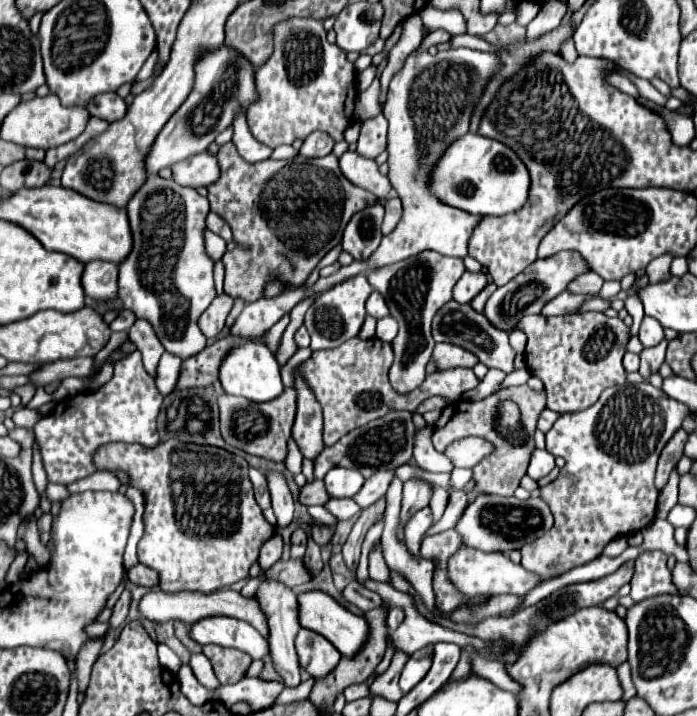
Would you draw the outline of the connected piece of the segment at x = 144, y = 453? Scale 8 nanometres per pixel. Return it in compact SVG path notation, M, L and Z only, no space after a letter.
M166 441L154 449L142 445L112 443L104 445L96 453L96 465L100 469L116 471L124 469L130 473L130 487L136 487L146 497L144 511L144 537L138 543L140 563L152 567L160 573L160 589L166 593L180 591L200 591L212 593L222 587L230 587L248 577L250 567L258 561L258 553L264 541L272 535L272 525L264 521L262 509L258 507L252 483L248 479L248 463L240 455L232 455L224 449L210 445L196 447L184 445L180 441Z

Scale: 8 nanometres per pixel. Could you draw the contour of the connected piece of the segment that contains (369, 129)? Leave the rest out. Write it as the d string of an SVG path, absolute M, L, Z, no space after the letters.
M382 113L374 119L362 123L360 139L358 139L358 153L370 159L376 159L388 145L388 121Z

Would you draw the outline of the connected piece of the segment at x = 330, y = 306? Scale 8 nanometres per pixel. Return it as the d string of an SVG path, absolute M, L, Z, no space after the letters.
M356 275L352 279L346 279L342 281L340 285L334 285L332 289L320 293L314 303L310 305L310 309L306 311L306 329L312 337L312 351L318 351L318 349L334 349L338 345L342 345L344 341L352 339L358 335L362 323L364 323L364 317L366 317L366 309L364 309L364 303L366 299L370 297L374 289L370 287L366 275Z

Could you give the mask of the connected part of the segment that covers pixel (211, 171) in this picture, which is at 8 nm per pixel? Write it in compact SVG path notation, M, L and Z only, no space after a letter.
M208 151L192 155L172 165L170 169L172 169L172 179L184 187L208 187L220 175L216 157L210 155Z

